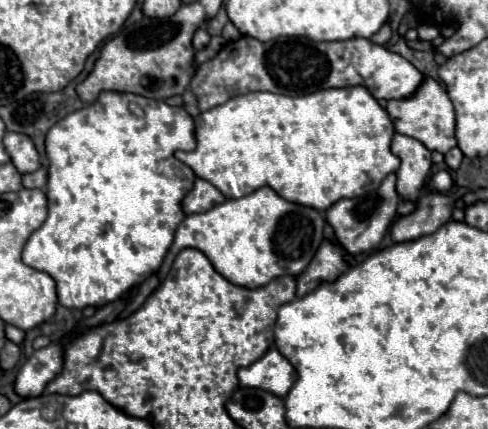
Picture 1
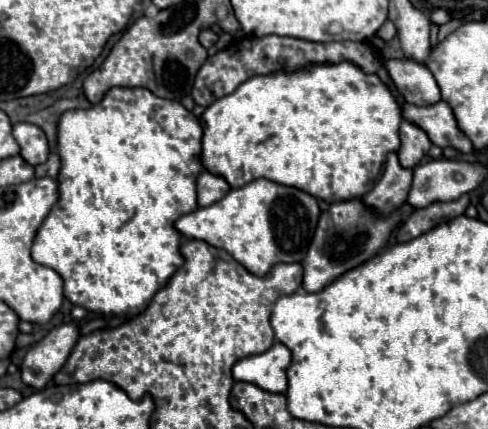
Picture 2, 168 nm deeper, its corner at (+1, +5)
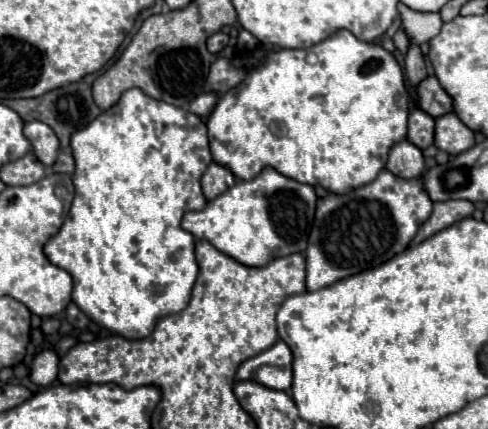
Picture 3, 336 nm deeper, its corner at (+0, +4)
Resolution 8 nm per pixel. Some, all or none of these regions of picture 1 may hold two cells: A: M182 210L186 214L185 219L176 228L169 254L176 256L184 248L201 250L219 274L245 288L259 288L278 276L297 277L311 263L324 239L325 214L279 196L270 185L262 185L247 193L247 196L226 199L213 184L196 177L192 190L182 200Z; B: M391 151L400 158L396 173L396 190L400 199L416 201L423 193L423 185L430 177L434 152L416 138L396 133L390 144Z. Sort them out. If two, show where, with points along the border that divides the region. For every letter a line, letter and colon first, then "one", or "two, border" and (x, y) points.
A: two, border (226, 199), (216, 203), (209, 209), (186, 215)
B: one

